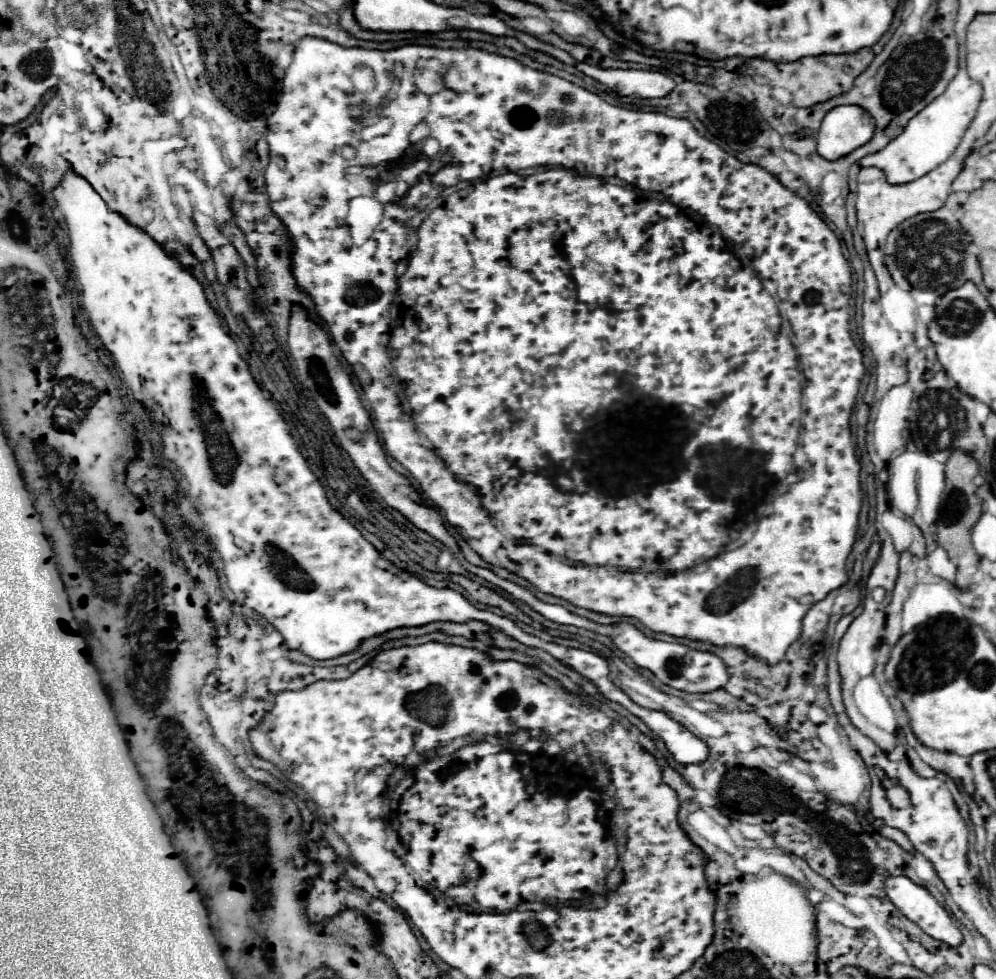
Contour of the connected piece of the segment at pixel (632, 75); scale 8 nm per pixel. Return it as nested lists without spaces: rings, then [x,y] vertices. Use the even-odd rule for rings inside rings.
[[[572,60],[572,64],[584,72],[586,76],[606,84],[608,88],[612,88],[614,92],[618,92],[620,96],[640,96],[640,98],[662,98],[666,94],[670,94],[674,90],[674,80],[664,74],[664,72],[656,72],[656,70],[604,70],[592,64],[584,64],[584,62],[576,62]]]

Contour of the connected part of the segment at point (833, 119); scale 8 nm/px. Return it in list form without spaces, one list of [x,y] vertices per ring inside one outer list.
[[[836,106],[832,108],[818,132],[818,154],[826,160],[838,160],[848,156],[858,146],[864,146],[876,130],[872,116],[860,106]]]

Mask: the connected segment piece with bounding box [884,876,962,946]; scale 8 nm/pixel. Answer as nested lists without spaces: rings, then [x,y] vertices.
[[[890,876],[884,890],[892,904],[898,906],[900,912],[908,920],[916,922],[928,936],[948,946],[958,946],[962,942],[962,932],[956,922],[924,886],[914,884],[908,876]]]

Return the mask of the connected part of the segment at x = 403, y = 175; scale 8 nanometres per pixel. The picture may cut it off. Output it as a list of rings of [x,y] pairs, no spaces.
[[[421,157],[411,165],[398,169],[398,175],[402,181],[408,183],[409,185],[413,185],[413,183],[417,182],[423,174],[428,172],[429,165],[430,160]]]

